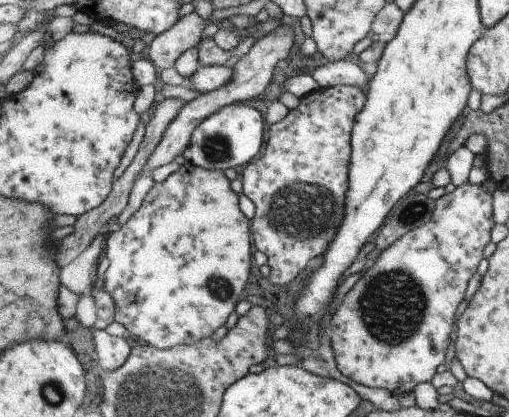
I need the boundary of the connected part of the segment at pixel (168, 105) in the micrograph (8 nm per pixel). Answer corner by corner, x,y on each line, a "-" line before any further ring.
164,100
162,104
154,106
152,118
150,118
150,122
146,124
146,136
144,136
144,142
140,144
140,150
138,150
134,162
132,162
132,164
128,166
128,170
124,172
124,176
116,180
116,184
114,184
114,192
110,194
110,198
108,198
100,208
94,208
94,210
90,210
88,214
78,216
78,222
74,224
74,234
70,234
70,236
66,236
64,240
56,242
56,244
60,244
60,246
58,246
58,250
54,250
54,252
58,252
58,262
60,262
62,268
66,268
68,264
72,264
72,262
74,262
84,250
88,250
88,248
96,242
98,236
104,236
104,228
108,228
106,224
108,224
110,220
114,220
114,218
118,220
118,218
124,214
124,210
126,210
128,204
130,204
130,194
134,194
134,186
136,186
138,178
144,174
144,168
146,168
150,156
156,152
156,148
160,146
160,142
162,142
162,138
164,138
168,126
178,118
178,114
182,112
184,106
186,106
186,102
182,102
182,100

